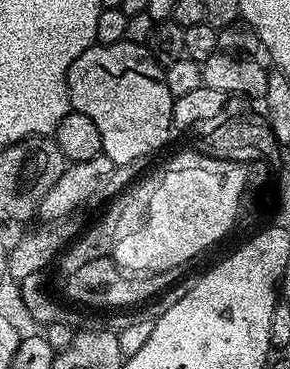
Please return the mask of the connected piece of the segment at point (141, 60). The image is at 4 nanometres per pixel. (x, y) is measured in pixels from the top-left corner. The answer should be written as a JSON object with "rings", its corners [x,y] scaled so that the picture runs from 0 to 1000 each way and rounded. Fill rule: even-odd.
{"rings":[[[421,111],[376,125],[314,125],[255,173],[234,198],[234,271],[248,298],[283,304],[324,325],[338,360],[352,366],[352,415],[383,434],[390,450],[441,444],[479,428],[507,431],[534,407],[552,407],[600,363],[593,339],[597,263],[566,214],[566,190],[524,149],[507,122],[479,114]]]}

